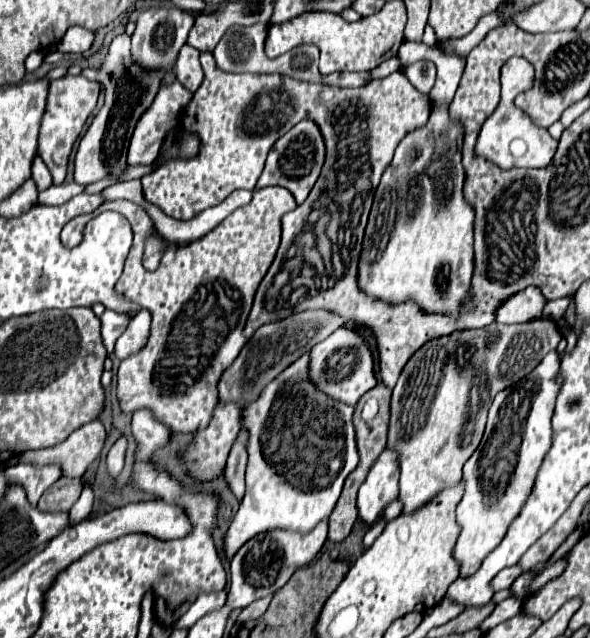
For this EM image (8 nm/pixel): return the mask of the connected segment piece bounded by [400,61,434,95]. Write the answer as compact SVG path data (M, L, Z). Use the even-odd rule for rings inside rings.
M418 61L418 63L410 65L410 67L402 67L400 73L404 73L404 75L410 79L410 83L412 83L422 95L428 95L428 93L430 93L432 85L434 85L434 77L432 77L432 71L426 69L426 61Z

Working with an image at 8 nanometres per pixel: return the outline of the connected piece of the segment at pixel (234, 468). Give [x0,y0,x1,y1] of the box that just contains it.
[226,431,246,501]

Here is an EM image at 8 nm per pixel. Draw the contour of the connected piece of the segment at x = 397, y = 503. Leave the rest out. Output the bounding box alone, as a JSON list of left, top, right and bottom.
[382,498,403,522]

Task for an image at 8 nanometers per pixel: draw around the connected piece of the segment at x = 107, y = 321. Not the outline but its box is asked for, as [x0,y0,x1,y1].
[100,309,130,355]

